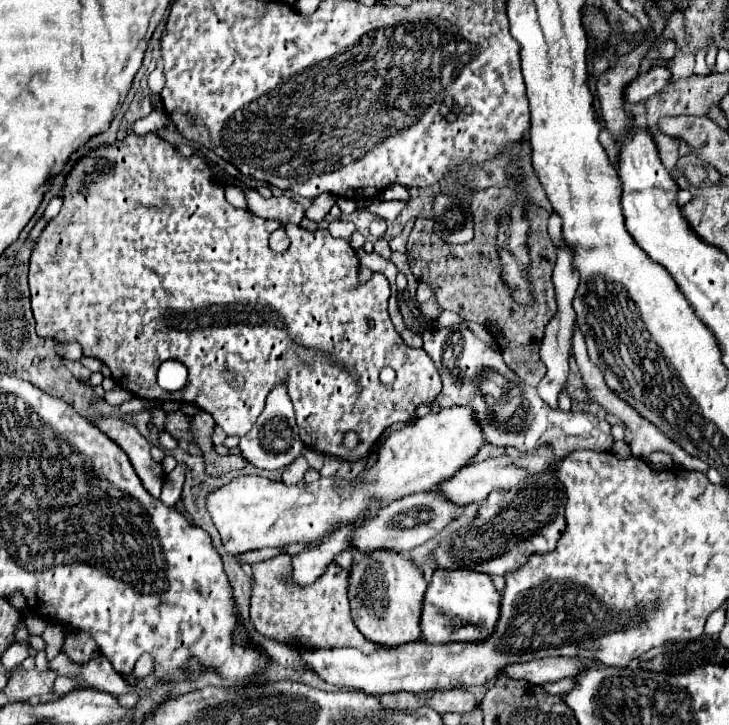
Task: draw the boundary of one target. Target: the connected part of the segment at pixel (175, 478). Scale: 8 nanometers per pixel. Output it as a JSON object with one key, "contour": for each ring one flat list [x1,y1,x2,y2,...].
{"contour":[[176,465,174,471,168,473,166,483,162,487,162,495,160,501,168,507,174,507,180,501,182,495,182,485,184,485,184,473,186,473,186,465]]}

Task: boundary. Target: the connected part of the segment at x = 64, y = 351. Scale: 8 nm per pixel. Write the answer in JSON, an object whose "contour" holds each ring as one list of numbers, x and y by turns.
{"contour":[[58,343,58,345,56,345,56,351,58,351,60,355,64,355,64,357,72,359,72,361,82,359,82,351,76,347,76,343,74,343,74,345,72,345,72,343]]}

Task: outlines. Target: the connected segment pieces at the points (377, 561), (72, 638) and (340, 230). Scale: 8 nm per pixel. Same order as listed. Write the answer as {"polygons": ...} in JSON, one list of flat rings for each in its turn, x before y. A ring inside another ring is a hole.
{"polygons":[[[350,549,350,553,354,555,354,561,348,577,348,599,356,627,366,639,384,643,388,647,418,641,420,601,428,585,422,571,412,563,410,557,404,557,392,549,378,549,374,553]],[[80,631,68,635,62,651,64,651,74,663,78,663,78,665,84,665,84,663,92,661,92,659,98,655,96,643,92,643,92,639,88,639,88,637,86,637,84,633,80,633]],[[336,219,336,221,332,221,330,225,328,225,328,231,332,233,332,237,340,237,340,239,350,239,352,237,352,233,356,231,356,227,354,227,354,223,350,223,350,221,342,221,342,219]]]}

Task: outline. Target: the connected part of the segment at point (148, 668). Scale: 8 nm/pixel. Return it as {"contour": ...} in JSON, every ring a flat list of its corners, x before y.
{"contour":[[145,653,137,661,130,675,134,676,137,680,139,680,149,675,152,672,152,669,153,669,153,659,150,655]]}

